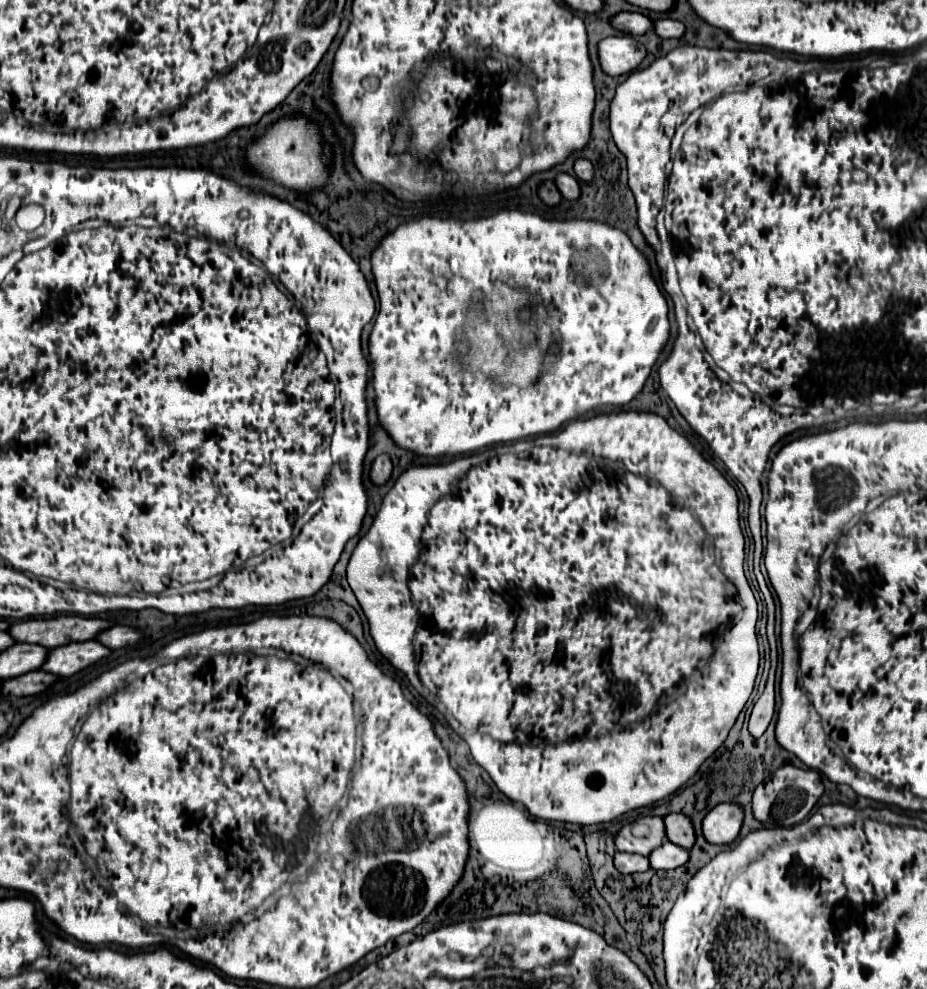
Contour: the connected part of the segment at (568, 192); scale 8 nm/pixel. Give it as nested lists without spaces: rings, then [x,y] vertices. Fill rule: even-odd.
[[[560,172],[560,174],[554,178],[554,182],[556,182],[556,186],[558,186],[558,190],[560,190],[560,194],[562,194],[564,198],[568,198],[568,200],[576,200],[576,198],[578,198],[580,188],[578,188],[578,180],[576,180],[574,176],[570,176],[570,174],[566,174],[566,172]]]

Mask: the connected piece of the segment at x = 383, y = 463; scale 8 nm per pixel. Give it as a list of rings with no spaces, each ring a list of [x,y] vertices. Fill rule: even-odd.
[[[386,454],[378,456],[374,462],[372,462],[372,468],[370,468],[370,482],[376,484],[376,486],[382,486],[392,474],[392,462]]]

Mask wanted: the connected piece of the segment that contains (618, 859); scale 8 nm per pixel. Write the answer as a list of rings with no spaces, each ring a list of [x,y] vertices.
[[[622,852],[614,856],[614,866],[620,874],[636,874],[636,872],[646,872],[650,868],[646,856],[634,856],[634,854],[622,854]]]

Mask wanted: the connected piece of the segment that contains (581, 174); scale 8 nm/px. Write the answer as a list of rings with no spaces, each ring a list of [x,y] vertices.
[[[578,158],[578,160],[574,162],[574,172],[576,172],[576,176],[578,176],[580,180],[586,180],[586,182],[590,182],[592,176],[594,176],[592,164],[590,164],[588,158]]]

